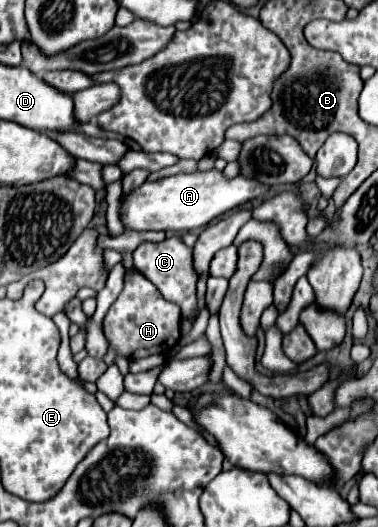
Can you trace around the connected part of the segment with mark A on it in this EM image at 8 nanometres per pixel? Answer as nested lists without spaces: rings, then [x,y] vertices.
[[[212,168],[208,172],[192,172],[192,174],[176,174],[170,178],[162,178],[158,182],[144,182],[136,188],[120,208],[122,224],[128,230],[164,230],[164,232],[188,232],[206,226],[212,218],[222,216],[224,212],[238,208],[254,198],[260,198],[270,188],[262,182],[250,178],[226,178],[224,172]]]

